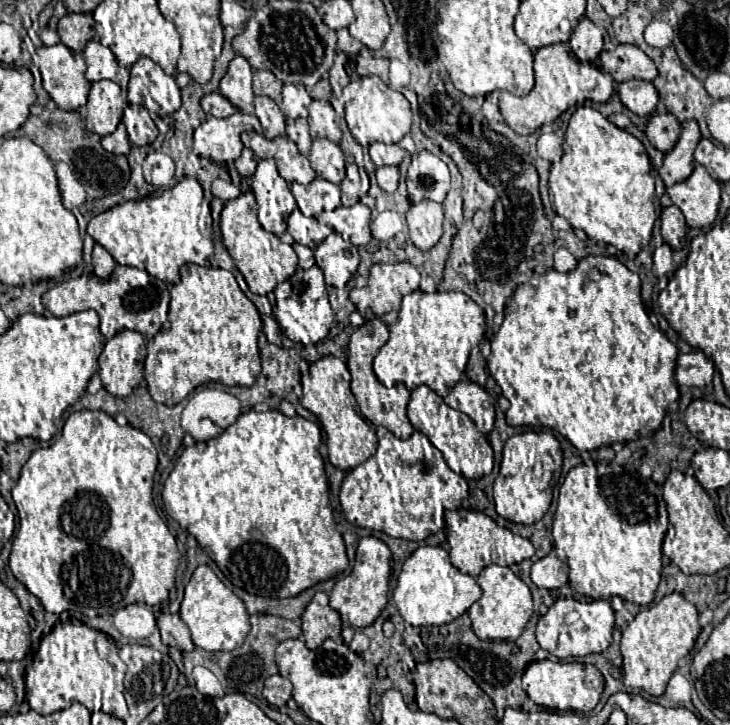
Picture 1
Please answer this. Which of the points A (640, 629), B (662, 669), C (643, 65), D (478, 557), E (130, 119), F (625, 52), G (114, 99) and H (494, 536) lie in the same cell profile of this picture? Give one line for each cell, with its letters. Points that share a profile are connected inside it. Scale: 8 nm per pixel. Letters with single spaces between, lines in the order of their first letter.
A B
C F
D H
E
G

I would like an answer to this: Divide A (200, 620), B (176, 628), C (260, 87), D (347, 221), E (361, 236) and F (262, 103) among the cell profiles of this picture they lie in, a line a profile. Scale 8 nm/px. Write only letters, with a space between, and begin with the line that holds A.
A
B
C
D E
F

